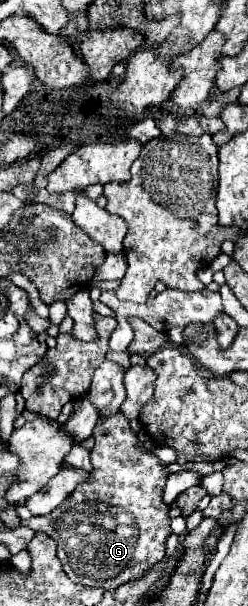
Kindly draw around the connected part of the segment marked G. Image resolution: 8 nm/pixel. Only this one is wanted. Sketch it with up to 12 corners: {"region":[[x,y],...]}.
{"region":[[122,412],[92,436],[86,488],[52,514],[70,580],[116,590],[164,558],[168,470]]}

